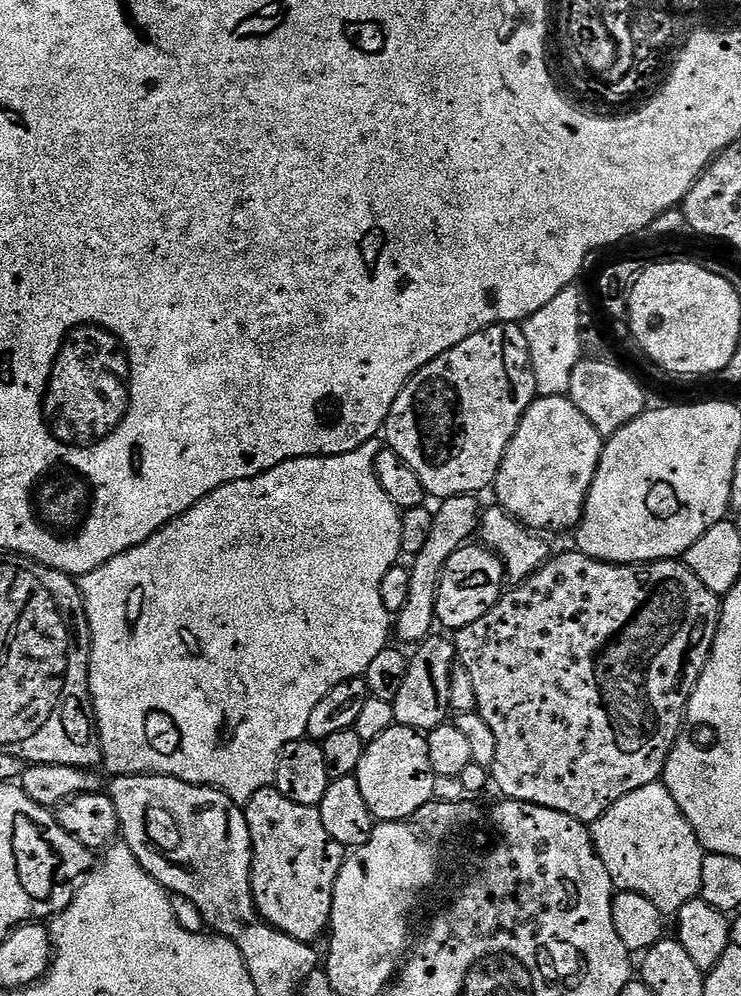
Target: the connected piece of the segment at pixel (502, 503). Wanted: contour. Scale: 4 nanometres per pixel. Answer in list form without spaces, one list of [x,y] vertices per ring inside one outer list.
[[[540,396],[525,410],[518,430],[502,458],[494,485],[495,503],[533,530],[575,529],[584,516],[584,503],[588,501],[588,491],[594,482],[605,443],[605,437],[594,430],[590,418],[586,418],[586,414],[582,414],[582,410],[578,410],[578,406],[574,406],[567,396]]]

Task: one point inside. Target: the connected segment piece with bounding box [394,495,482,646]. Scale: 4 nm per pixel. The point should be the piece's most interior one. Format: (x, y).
(458, 518)

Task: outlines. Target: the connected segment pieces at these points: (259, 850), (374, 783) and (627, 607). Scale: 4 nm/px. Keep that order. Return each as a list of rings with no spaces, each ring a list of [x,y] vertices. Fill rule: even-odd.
[[[274,786],[248,800],[244,817],[252,839],[252,897],[260,918],[298,942],[315,945],[332,923],[334,886],[346,849],[326,834],[319,807],[290,802]]]
[[[393,726],[386,734],[367,741],[355,777],[370,814],[380,822],[411,821],[437,795],[438,777],[430,766],[428,742],[415,728]]]
[[[578,550],[571,551],[564,552],[561,556],[553,555],[533,576],[528,576],[515,586],[509,587],[497,604],[490,610],[486,610],[486,614],[482,614],[482,618],[478,618],[478,622],[470,622],[470,626],[461,628],[455,633],[454,643],[457,661],[462,666],[466,666],[466,671],[470,673],[470,678],[474,682],[476,711],[480,713],[482,718],[486,718],[486,726],[490,726],[490,730],[494,730],[494,743],[498,745],[498,750],[494,754],[494,763],[490,769],[490,780],[494,788],[501,792],[499,795],[509,800],[530,802],[534,806],[546,806],[550,810],[558,810],[562,814],[570,814],[570,818],[581,820],[583,824],[590,826],[598,818],[602,818],[602,814],[606,814],[606,810],[610,810],[610,806],[614,806],[614,802],[618,802],[618,798],[626,798],[626,794],[630,794],[634,790],[642,790],[642,786],[657,783],[663,777],[664,763],[668,760],[668,755],[672,753],[672,748],[676,745],[677,740],[681,739],[683,732],[680,731],[686,728],[688,699],[692,696],[694,686],[698,682],[698,678],[702,674],[702,670],[712,653],[716,631],[720,625],[722,600],[717,593],[706,590],[706,586],[702,586],[702,582],[698,582],[698,578],[691,572],[688,565],[683,562],[656,560],[652,564],[607,564],[601,560],[590,558]]]

